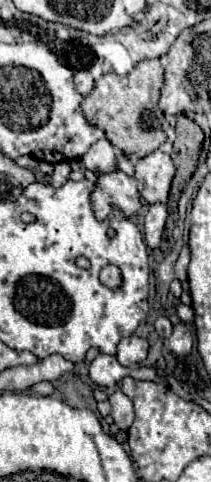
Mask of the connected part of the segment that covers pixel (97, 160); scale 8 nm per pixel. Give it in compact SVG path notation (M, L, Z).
M103 138L89 148L89 152L81 158L81 164L85 170L91 170L95 174L113 172L113 170L117 170L115 148L111 146L111 142L107 138Z

